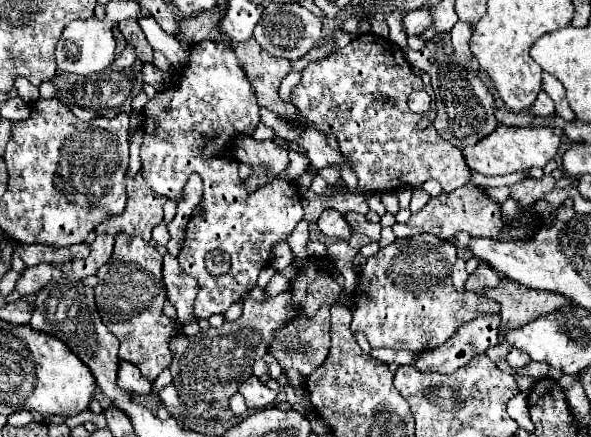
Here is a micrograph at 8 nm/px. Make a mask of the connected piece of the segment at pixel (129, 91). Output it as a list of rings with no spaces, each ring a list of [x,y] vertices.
[[[127,46],[115,60],[109,64],[109,70],[103,70],[99,74],[89,74],[85,78],[77,74],[55,74],[53,84],[57,88],[57,98],[67,104],[67,108],[81,120],[91,120],[97,116],[115,118],[117,114],[131,112],[131,102],[137,96],[137,92],[143,88],[141,80],[141,68],[143,64],[135,58],[133,46]]]

